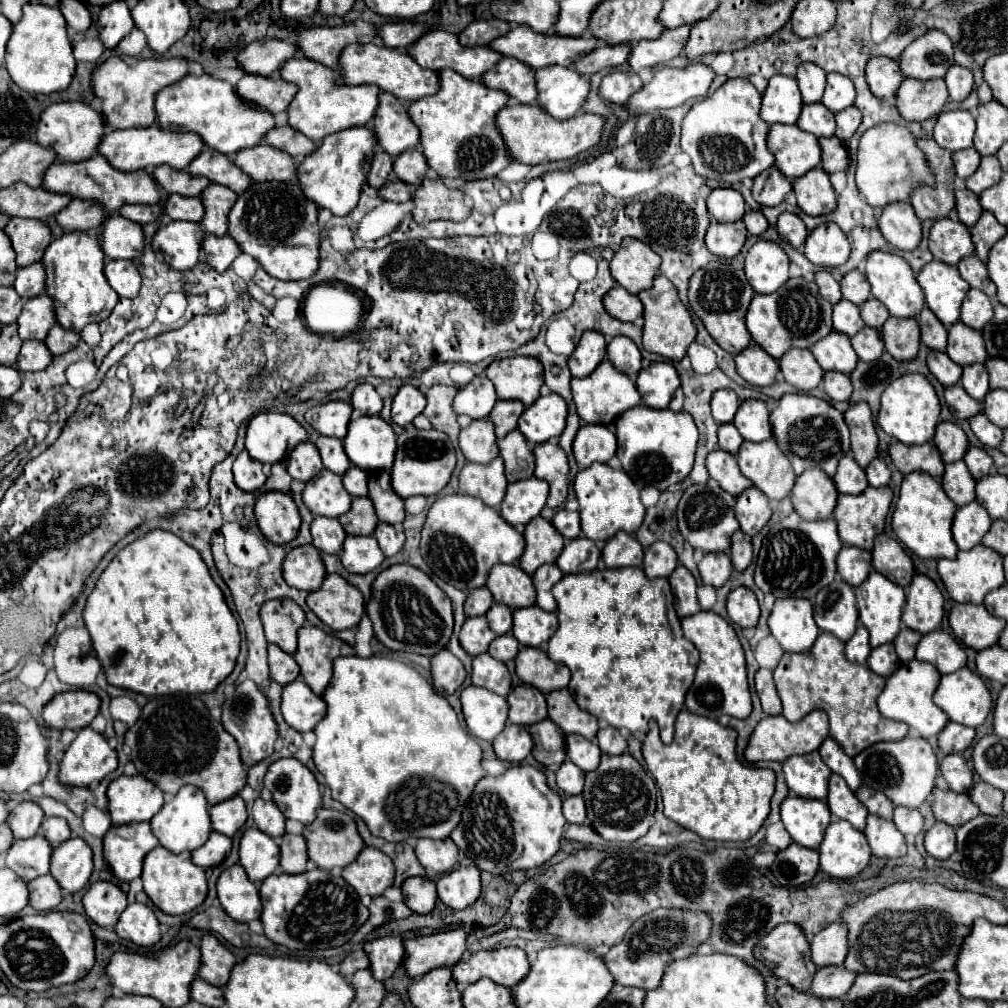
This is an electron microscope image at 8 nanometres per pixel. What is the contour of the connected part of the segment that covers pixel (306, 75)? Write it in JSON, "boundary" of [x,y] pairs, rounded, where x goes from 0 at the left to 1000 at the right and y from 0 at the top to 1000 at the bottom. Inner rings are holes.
{"boundary":[[[287,58],[277,67],[277,73],[283,81],[291,81],[297,87],[297,91],[293,93],[291,101],[285,107],[287,125],[301,131],[313,143],[326,133],[332,133],[350,125],[362,125],[370,117],[370,107],[374,107],[374,95],[378,91],[376,87],[370,87],[370,85],[334,87],[334,83],[330,83],[330,75],[334,75],[332,69],[303,58]]]}

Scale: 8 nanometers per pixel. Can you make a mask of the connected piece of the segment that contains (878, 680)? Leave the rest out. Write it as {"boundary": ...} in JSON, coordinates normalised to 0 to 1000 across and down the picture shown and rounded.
{"boundary":[[[814,627],[807,643],[799,649],[777,649],[773,661],[767,665],[767,673],[781,714],[791,716],[807,704],[818,704],[824,730],[844,752],[870,736],[894,734],[900,730],[902,720],[898,716],[876,712],[870,704],[870,690],[878,683],[878,673],[864,667],[862,661],[842,657],[838,653],[838,637],[826,629]]]}

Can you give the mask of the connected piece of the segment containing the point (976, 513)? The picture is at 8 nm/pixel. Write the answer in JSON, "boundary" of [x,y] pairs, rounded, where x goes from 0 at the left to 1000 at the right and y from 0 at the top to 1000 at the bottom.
{"boundary":[[[971,498],[953,502],[945,516],[945,534],[951,546],[963,546],[973,540],[973,534],[983,524],[983,518],[983,512]]]}

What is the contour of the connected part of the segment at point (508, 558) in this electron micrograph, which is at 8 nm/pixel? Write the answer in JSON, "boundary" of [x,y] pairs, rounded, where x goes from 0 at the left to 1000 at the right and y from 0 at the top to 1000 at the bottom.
{"boundary":[[[463,490],[436,492],[426,504],[420,532],[418,532],[418,552],[432,571],[455,585],[477,583],[471,579],[481,579],[487,562],[491,560],[513,560],[521,544],[519,530],[505,522],[497,510],[483,502],[475,494]]]}

